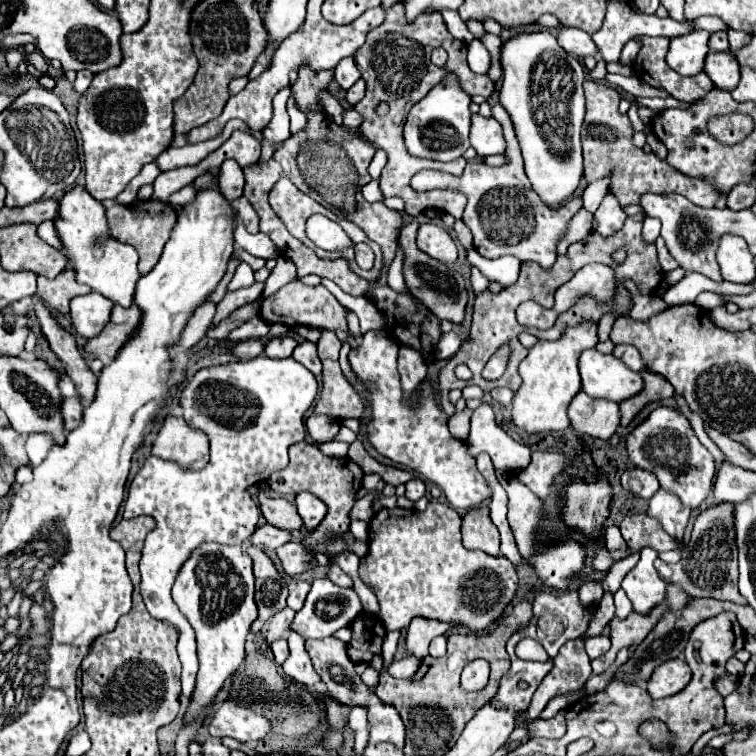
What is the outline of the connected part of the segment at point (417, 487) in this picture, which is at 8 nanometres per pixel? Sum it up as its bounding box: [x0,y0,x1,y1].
[406,478,426,502]

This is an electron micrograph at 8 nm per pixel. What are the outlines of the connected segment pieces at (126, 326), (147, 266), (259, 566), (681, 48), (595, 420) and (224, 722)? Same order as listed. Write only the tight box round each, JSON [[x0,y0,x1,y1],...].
[[86,304,142,364],[102,200,178,274],[248,546,288,632],[666,30,710,76],[568,390,620,440],[208,700,272,742]]

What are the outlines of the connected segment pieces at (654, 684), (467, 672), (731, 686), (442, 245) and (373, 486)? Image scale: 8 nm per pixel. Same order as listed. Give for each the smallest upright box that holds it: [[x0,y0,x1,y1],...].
[[646,658,692,700],[462,660,488,692],[714,674,738,697],[416,222,458,262],[362,474,384,494]]

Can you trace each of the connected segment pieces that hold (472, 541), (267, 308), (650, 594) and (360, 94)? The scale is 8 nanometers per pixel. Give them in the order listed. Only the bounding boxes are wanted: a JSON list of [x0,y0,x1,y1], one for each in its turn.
[[462,508,500,556],[260,280,348,332],[622,548,668,616],[346,78,366,106]]

